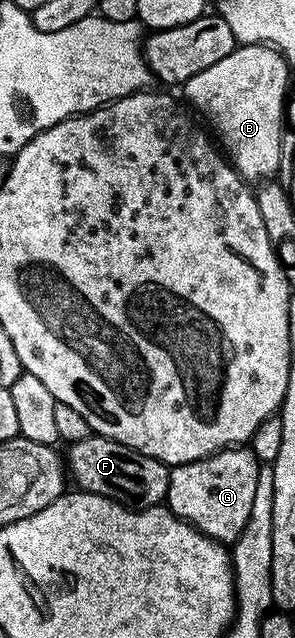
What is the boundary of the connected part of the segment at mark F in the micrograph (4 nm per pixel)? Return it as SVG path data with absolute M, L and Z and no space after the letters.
M94 434L66 450L65 467L78 491L92 492L136 510L154 508L166 501L171 468L157 458L149 458L149 454L141 454L121 442Z

